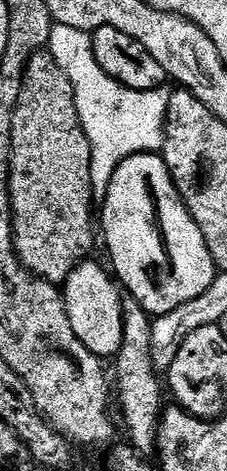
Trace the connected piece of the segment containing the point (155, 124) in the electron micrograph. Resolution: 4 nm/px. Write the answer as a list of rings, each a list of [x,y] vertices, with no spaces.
[[[56,23],[50,33],[46,50],[54,57],[54,61],[58,61],[58,65],[62,65],[62,73],[70,77],[80,124],[92,150],[90,161],[92,198],[102,201],[106,197],[118,165],[122,165],[124,159],[129,159],[131,155],[156,153],[163,148],[169,92],[164,89],[135,91],[114,81],[114,77],[110,77],[106,69],[98,65],[94,57],[92,36],[82,29],[73,29],[70,25]]]

